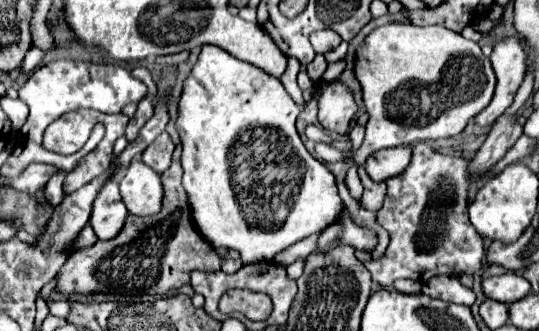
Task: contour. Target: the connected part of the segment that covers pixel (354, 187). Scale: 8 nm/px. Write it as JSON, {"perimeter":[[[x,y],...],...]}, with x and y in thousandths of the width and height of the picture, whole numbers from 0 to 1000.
{"perimeter":[[[651,505],[642,526],[640,544],[642,562],[647,571],[649,589],[659,604],[668,604],[675,565],[670,553],[670,544],[664,532],[664,505]]]}

